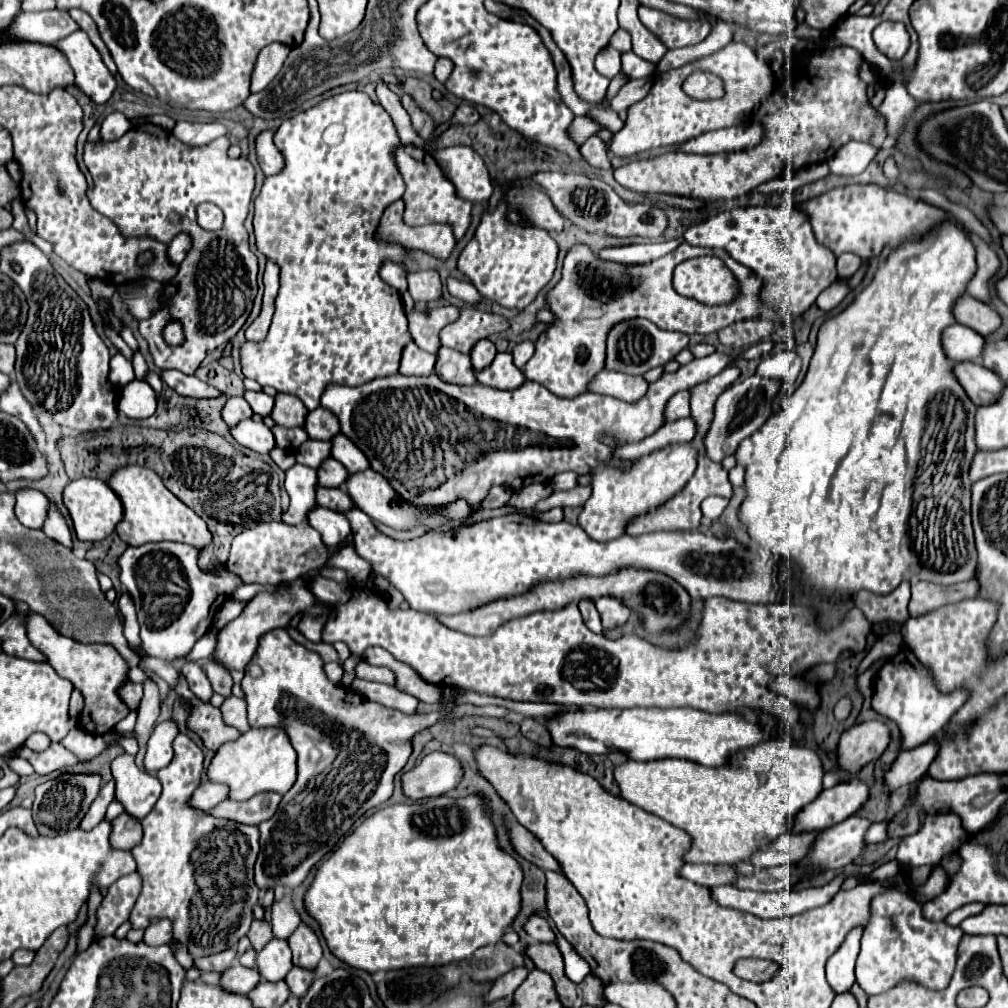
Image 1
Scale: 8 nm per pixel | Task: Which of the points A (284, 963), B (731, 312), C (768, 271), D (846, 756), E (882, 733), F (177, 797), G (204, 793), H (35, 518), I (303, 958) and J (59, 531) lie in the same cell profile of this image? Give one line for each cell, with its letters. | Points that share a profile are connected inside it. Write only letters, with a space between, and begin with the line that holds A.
A
B
C
D E
F
G
H
I
J

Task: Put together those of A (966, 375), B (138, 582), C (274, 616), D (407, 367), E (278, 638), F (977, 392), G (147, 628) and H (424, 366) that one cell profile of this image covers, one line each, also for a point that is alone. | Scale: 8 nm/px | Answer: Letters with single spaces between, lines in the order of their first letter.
A F
B G
C
D H
E

